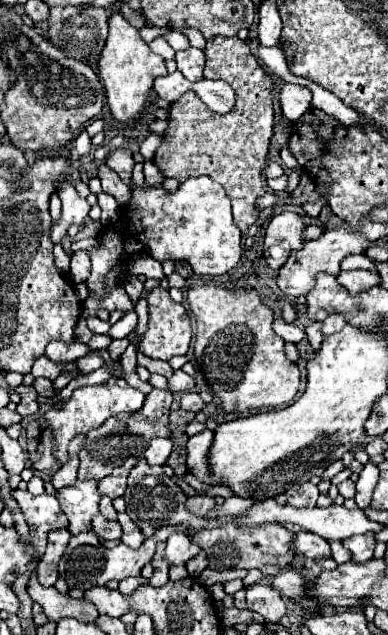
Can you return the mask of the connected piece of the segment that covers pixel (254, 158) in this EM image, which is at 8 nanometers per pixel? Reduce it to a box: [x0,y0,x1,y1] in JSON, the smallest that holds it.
[154,36,274,230]

